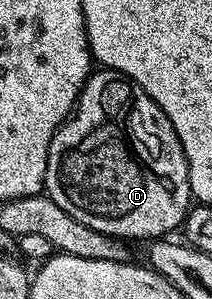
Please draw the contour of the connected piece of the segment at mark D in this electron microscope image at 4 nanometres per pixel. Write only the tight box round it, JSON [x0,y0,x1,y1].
[43,67,191,239]

